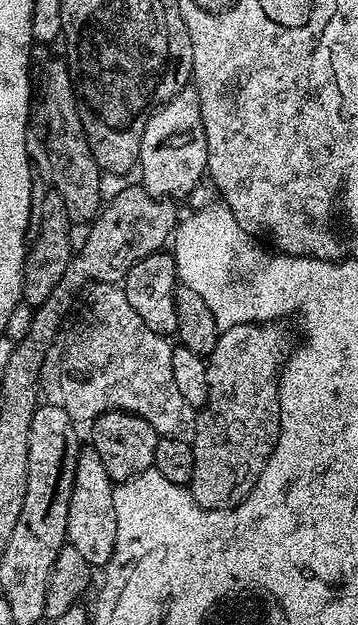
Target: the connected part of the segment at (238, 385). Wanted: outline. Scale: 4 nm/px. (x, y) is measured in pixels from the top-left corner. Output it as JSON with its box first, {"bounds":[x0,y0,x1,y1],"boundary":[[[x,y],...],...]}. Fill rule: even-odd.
{"bounds":[187,323,286,509],"boundary":[[[254,323],[222,329],[207,358],[208,408],[213,409],[213,422],[206,429],[198,428],[191,438],[195,475],[187,486],[200,509],[236,509],[257,486],[265,460],[277,446],[281,434],[277,387],[286,349],[285,337],[275,326]]]}

